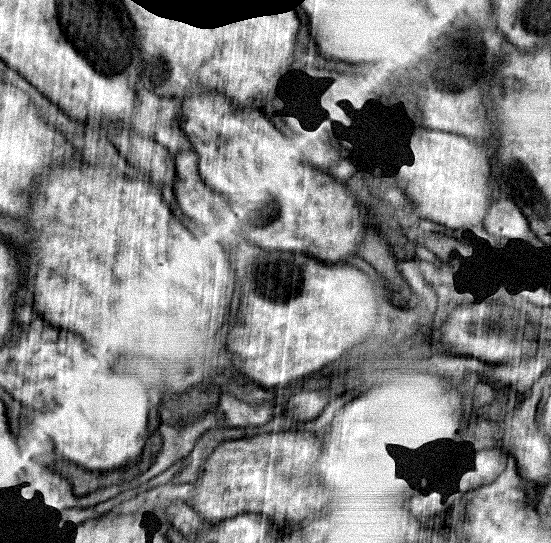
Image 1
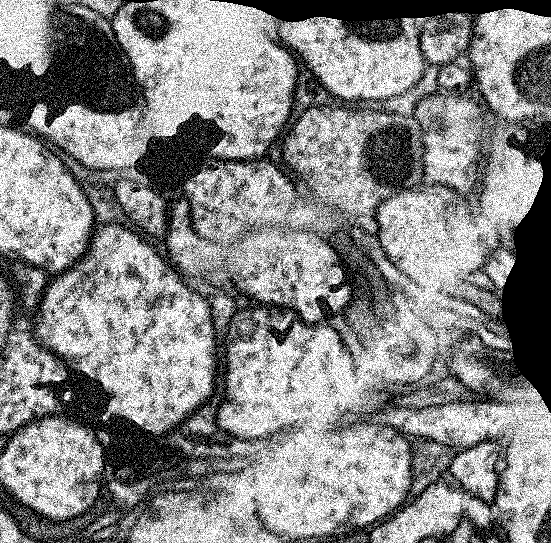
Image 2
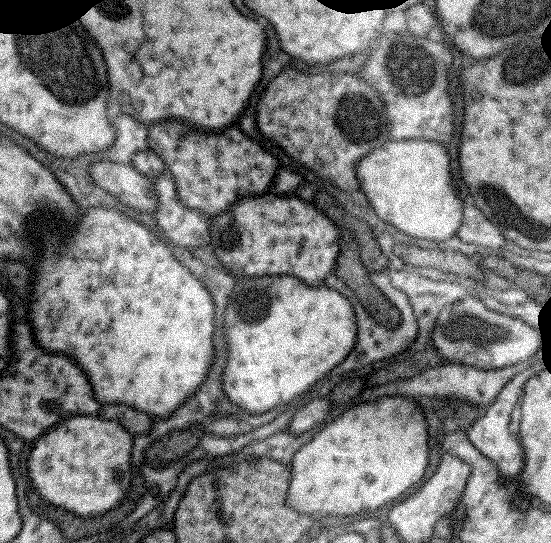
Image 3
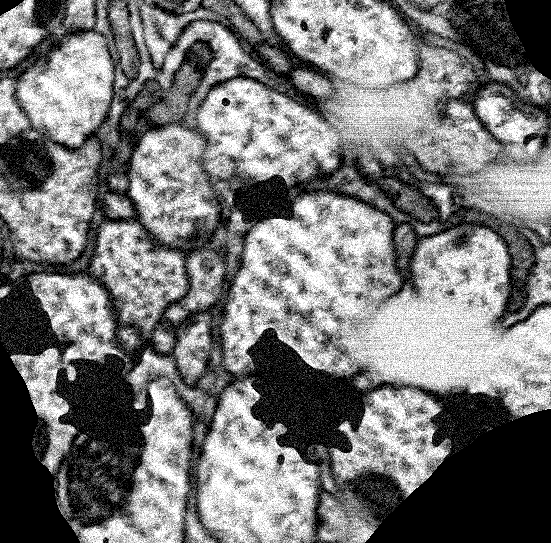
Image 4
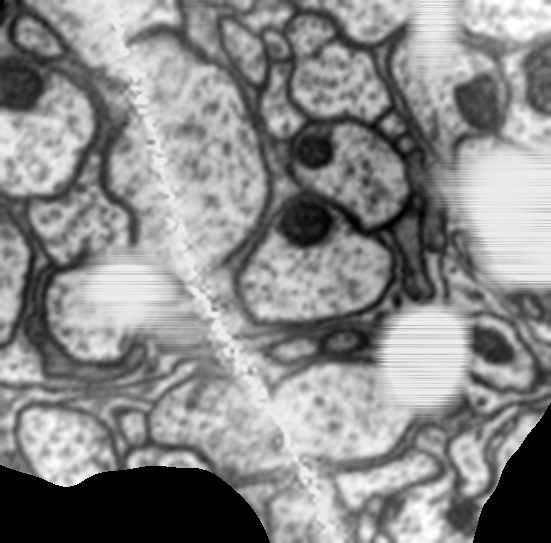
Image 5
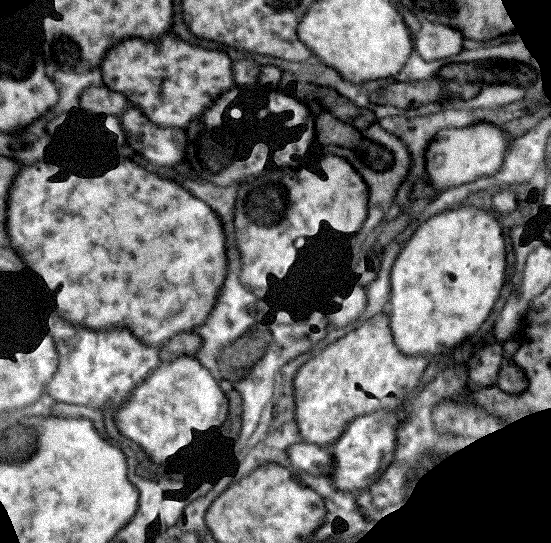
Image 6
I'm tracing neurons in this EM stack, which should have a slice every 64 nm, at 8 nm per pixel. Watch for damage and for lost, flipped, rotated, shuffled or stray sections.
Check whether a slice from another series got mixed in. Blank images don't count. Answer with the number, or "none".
none

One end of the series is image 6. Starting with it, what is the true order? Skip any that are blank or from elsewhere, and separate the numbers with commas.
6, 1, 5, 3, 4, 2

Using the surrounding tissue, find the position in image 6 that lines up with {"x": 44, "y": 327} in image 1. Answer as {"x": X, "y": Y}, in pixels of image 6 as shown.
{"x": 89, "y": 332}

